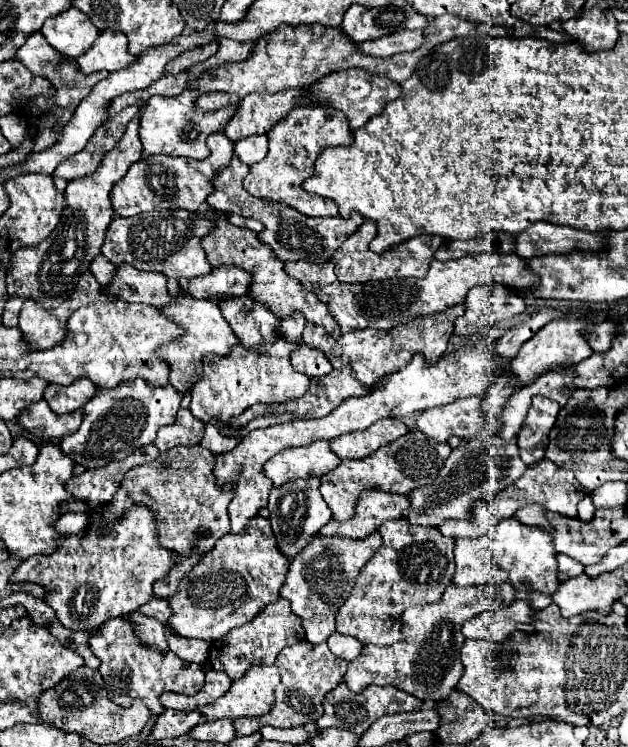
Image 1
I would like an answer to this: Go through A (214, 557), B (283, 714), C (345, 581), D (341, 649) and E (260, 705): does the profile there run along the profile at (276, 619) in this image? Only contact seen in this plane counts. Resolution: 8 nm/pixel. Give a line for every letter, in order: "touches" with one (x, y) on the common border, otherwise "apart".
A: touches (246, 622)
B: touches (283, 648)
C: touches (295, 614)
D: apart
E: touches (251, 667)

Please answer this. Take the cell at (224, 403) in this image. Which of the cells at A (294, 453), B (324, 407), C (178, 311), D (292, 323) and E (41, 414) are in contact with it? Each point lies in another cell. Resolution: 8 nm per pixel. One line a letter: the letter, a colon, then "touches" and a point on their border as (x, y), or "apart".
A: apart
B: touches (268, 405)
C: touches (212, 357)
D: touches (289, 339)
E: apart

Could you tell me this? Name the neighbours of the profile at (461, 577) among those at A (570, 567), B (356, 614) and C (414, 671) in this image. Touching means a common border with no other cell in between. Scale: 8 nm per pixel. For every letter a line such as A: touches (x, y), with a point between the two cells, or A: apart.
A: touches (556, 569)
B: touches (453, 560)
C: touches (487, 586)

